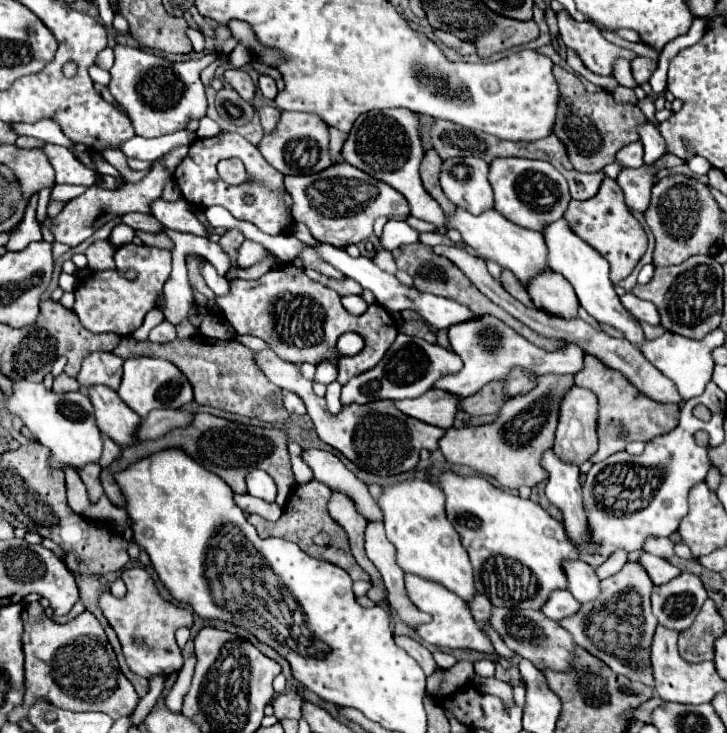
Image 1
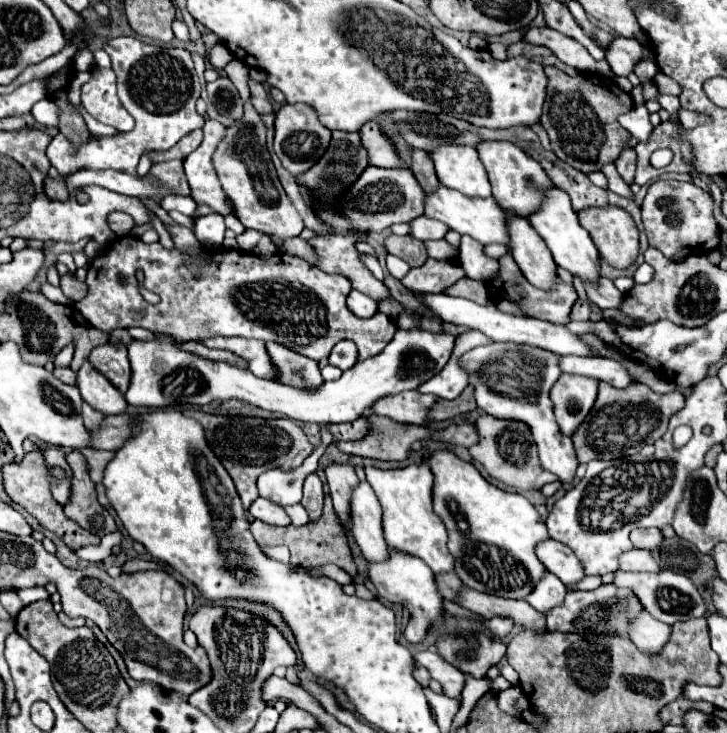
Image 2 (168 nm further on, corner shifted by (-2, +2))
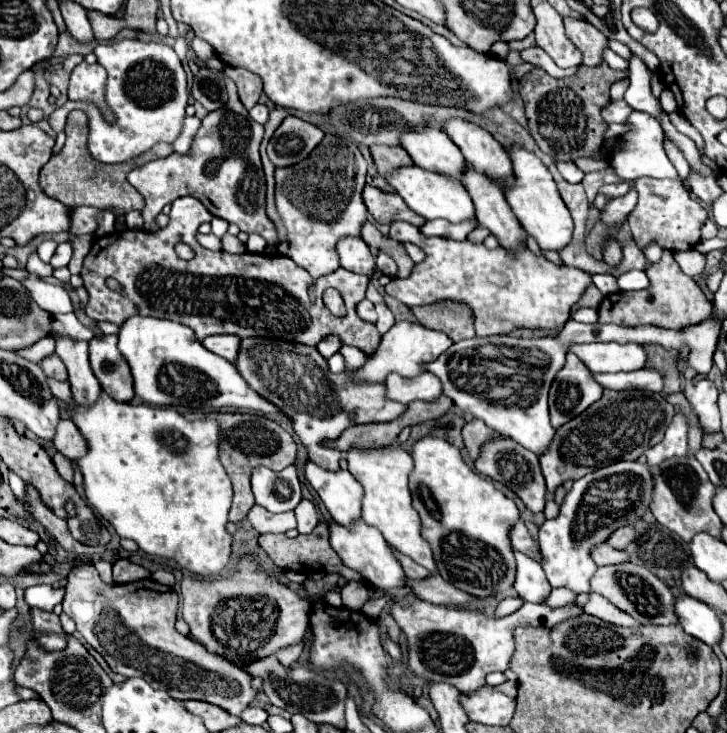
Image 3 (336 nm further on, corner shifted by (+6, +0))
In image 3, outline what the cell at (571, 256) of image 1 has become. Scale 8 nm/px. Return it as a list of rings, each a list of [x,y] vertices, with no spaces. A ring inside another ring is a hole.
[[[510,147],[508,155],[514,165],[514,185],[504,191],[514,215],[522,223],[522,227],[536,239],[540,249],[550,249],[550,251],[560,251],[572,241],[572,231],[574,223],[572,217],[568,215],[568,207],[564,207],[564,201],[560,199],[560,193],[556,189],[556,183],[546,169],[546,165],[530,151],[524,147]]]

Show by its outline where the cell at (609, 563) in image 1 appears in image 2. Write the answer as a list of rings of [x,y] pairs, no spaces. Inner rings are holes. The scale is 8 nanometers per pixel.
[[[584,577],[580,583],[568,585],[566,589],[570,589],[570,591],[592,591],[596,587],[600,587],[600,577]]]

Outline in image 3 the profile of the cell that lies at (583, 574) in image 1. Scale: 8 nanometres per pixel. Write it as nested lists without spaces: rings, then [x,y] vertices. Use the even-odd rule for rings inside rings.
[[[518,521],[514,527],[512,527],[512,533],[510,533],[510,539],[512,539],[512,547],[524,555],[528,555],[530,559],[536,559],[540,561],[540,549],[536,547],[536,541],[530,537],[524,521]]]

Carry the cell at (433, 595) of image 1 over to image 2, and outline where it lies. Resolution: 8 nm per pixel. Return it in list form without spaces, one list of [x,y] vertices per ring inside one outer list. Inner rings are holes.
[[[388,547],[388,559],[382,563],[368,563],[366,573],[370,581],[374,583],[380,599],[388,599],[390,603],[400,603],[402,607],[410,611],[410,623],[404,631],[408,641],[412,643],[424,641],[430,625],[440,625],[444,621],[442,619],[442,597],[436,589],[434,573],[432,569],[428,569],[428,565],[424,565],[424,561],[420,561],[420,557]]]

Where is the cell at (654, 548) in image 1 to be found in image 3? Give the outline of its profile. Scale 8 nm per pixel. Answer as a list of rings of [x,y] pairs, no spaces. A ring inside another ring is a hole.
[[[620,527],[616,533],[612,533],[612,539],[608,539],[608,545],[612,545],[614,549],[624,549],[634,539],[636,539],[636,531],[632,527]]]

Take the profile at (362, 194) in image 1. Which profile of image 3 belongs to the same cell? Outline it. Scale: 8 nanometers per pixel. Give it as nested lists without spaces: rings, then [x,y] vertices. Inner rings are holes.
[[[366,185],[362,191],[362,199],[364,205],[368,209],[368,213],[378,221],[378,223],[394,223],[394,221],[408,221],[416,227],[420,227],[426,219],[416,215],[412,209],[408,209],[408,205],[404,203],[404,199],[400,199],[400,195],[396,193],[386,193],[374,185]]]

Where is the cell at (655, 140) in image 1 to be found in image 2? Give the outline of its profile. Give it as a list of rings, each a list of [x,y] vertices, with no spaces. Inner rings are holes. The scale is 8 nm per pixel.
[[[634,105],[628,113],[618,117],[618,123],[630,131],[630,135],[634,135],[638,141],[646,141],[652,133],[652,125],[648,121],[648,109],[646,105]]]

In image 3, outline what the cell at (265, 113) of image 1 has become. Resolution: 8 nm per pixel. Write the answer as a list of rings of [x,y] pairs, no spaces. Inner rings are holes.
[[[224,67],[224,73],[234,79],[242,105],[246,109],[252,109],[262,95],[262,79],[242,67]]]

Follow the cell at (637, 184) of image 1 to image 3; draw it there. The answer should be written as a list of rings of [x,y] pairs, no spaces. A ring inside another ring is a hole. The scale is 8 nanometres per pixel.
[[[576,159],[574,163],[584,173],[598,173],[598,171],[604,171],[608,165],[606,159]]]

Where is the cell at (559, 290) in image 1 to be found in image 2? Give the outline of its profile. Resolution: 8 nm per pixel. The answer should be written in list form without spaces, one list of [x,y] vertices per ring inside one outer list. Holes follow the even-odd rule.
[[[506,213],[506,227],[510,235],[510,253],[524,277],[540,289],[550,289],[552,277],[556,277],[556,263],[542,237],[532,229],[526,217],[518,217],[516,213]]]

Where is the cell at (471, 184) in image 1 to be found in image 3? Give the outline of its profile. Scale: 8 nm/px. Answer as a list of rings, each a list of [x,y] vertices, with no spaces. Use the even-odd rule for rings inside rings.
[[[414,127],[402,135],[402,147],[410,153],[414,165],[424,167],[426,171],[444,173],[462,183],[468,163],[464,161],[460,147],[456,147],[456,143],[452,143],[444,131]]]

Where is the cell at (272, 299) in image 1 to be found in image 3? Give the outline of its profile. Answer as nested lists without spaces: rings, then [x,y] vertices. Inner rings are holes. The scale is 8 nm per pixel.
[[[180,197],[172,203],[168,227],[158,233],[126,229],[98,237],[80,271],[90,295],[86,315],[94,321],[110,321],[116,325],[122,325],[132,315],[168,319],[188,325],[198,341],[204,341],[208,335],[238,335],[242,339],[280,337],[282,341],[316,347],[324,337],[338,335],[342,345],[358,347],[368,355],[378,349],[382,335],[376,325],[356,315],[356,303],[364,299],[368,277],[340,267],[330,275],[312,279],[308,271],[284,255],[232,255],[226,251],[210,251],[196,241],[196,231],[204,221],[212,221],[208,209],[198,199]],[[178,241],[194,249],[194,259],[182,261],[176,255],[174,245]],[[108,277],[118,279],[124,293],[110,291],[106,287]],[[308,285],[316,287],[314,301],[310,301],[306,291]],[[328,287],[340,291],[346,305],[344,317],[334,317],[322,303],[322,293]]]

